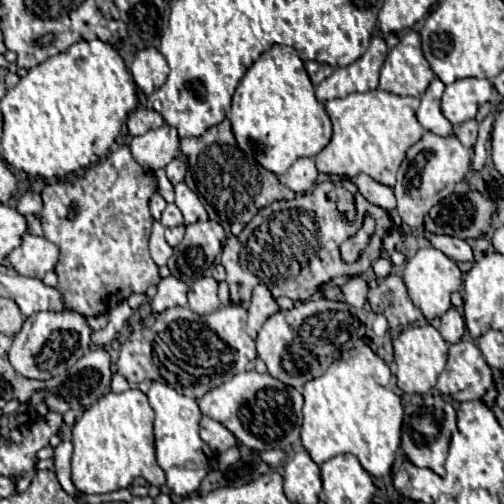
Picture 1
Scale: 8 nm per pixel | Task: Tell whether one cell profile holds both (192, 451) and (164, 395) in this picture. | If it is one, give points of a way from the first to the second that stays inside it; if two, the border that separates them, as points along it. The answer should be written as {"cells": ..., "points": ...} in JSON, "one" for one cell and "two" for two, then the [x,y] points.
{"cells":"one","points":[[188,451]]}

